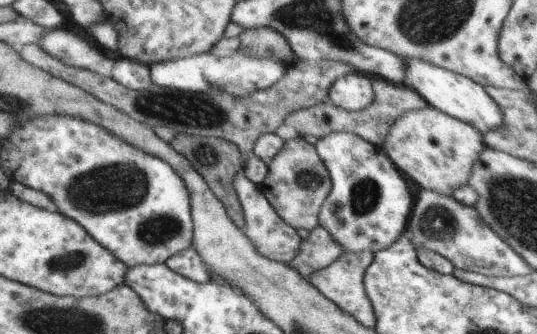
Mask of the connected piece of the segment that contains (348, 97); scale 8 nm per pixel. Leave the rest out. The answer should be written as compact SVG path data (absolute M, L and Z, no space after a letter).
M355 71L337 78L329 89L327 100L347 111L361 111L372 102L371 78Z

